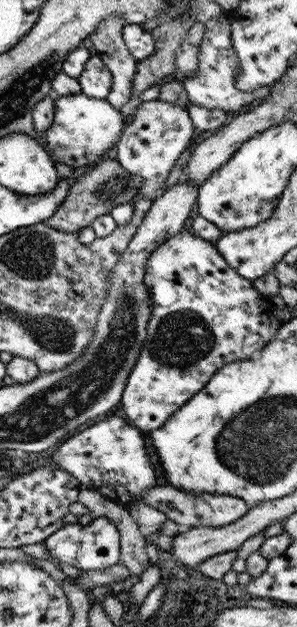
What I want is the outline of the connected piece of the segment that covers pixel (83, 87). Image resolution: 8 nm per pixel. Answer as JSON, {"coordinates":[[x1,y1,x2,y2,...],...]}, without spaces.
{"coordinates":[[94,54,83,66,83,72,76,79,82,94,89,98,105,99,111,87,111,74]]}

